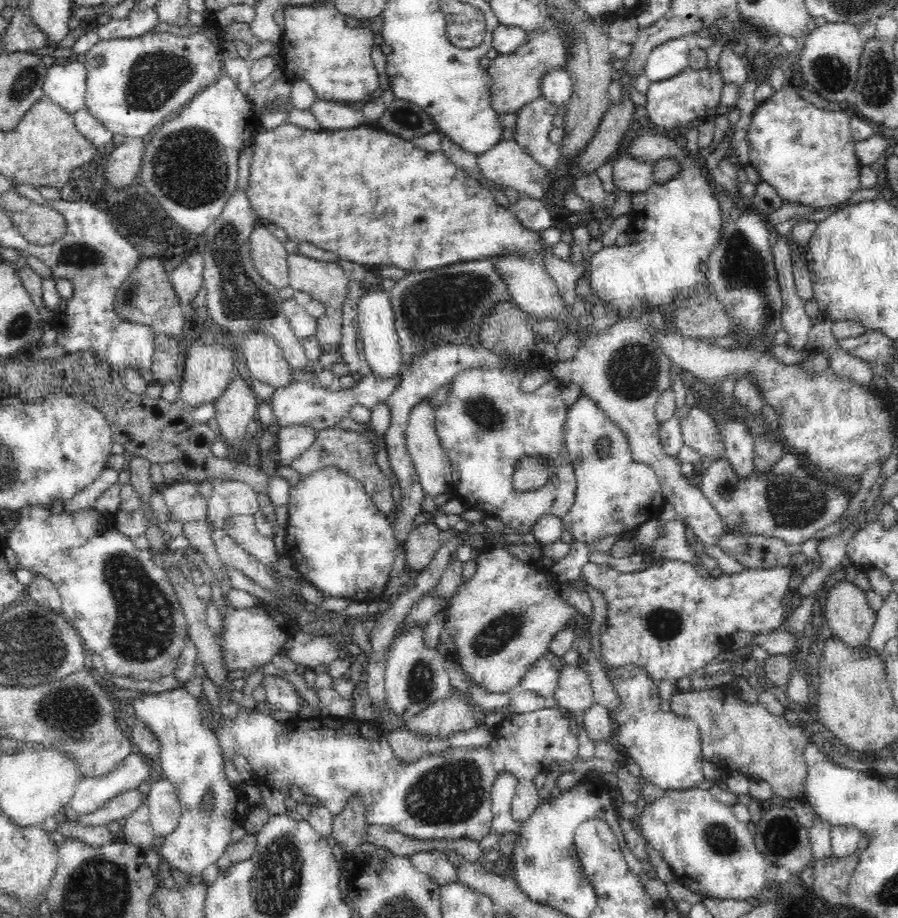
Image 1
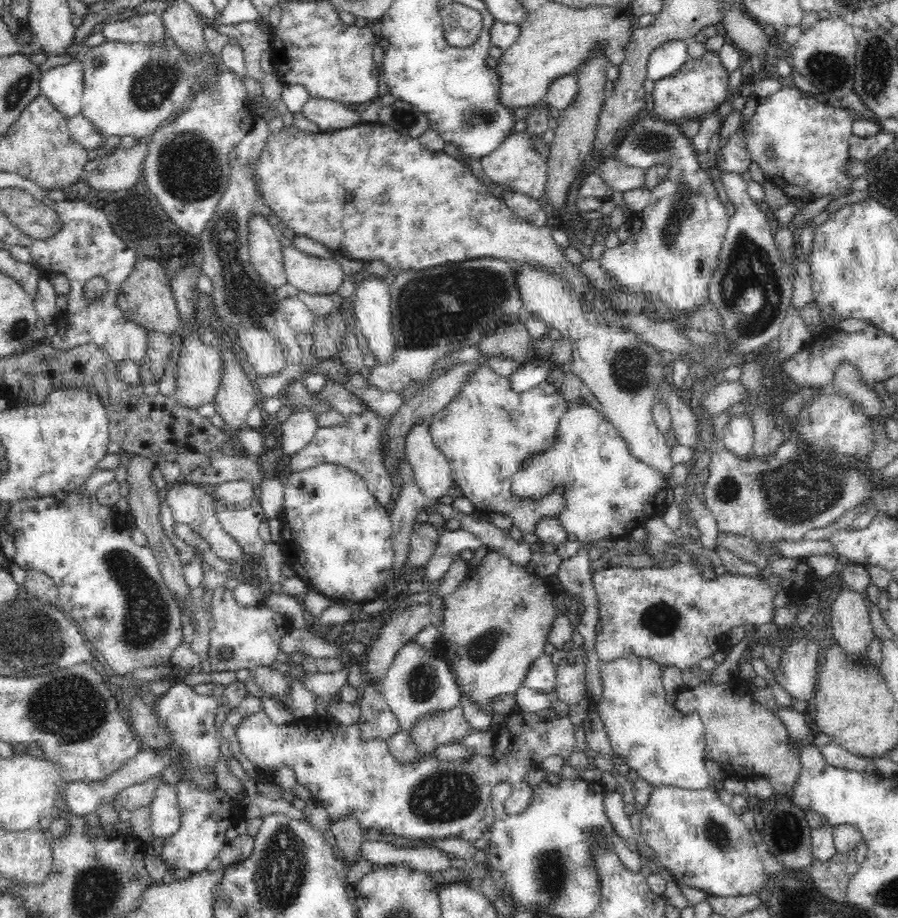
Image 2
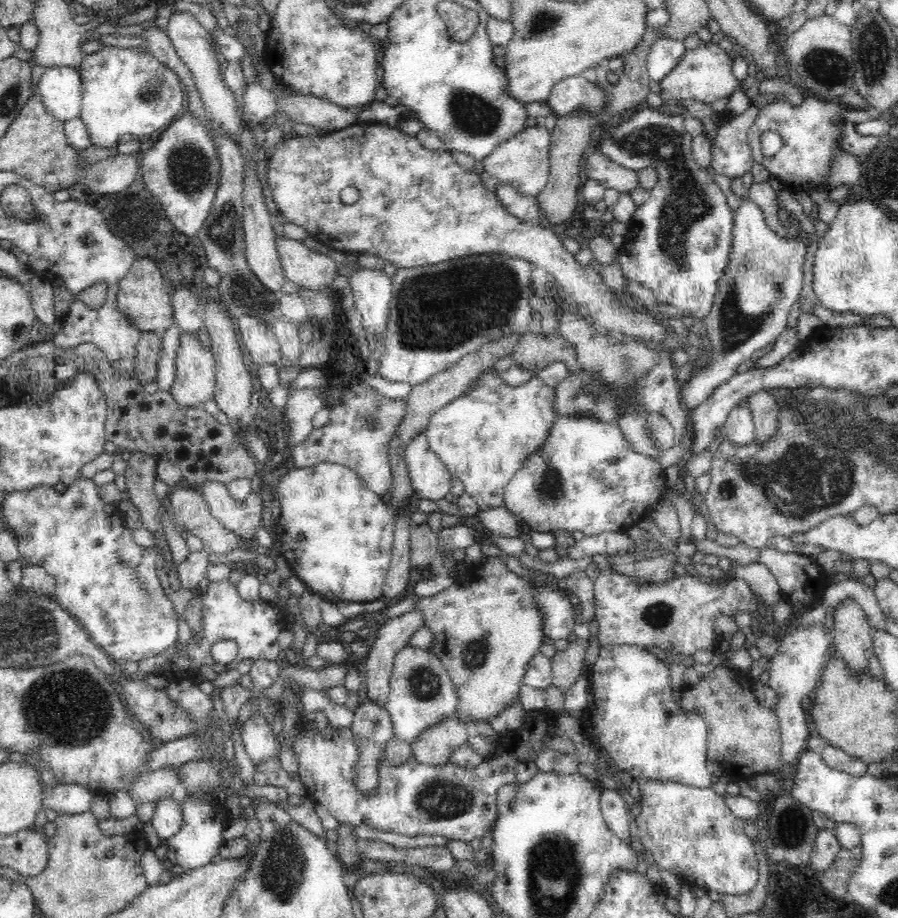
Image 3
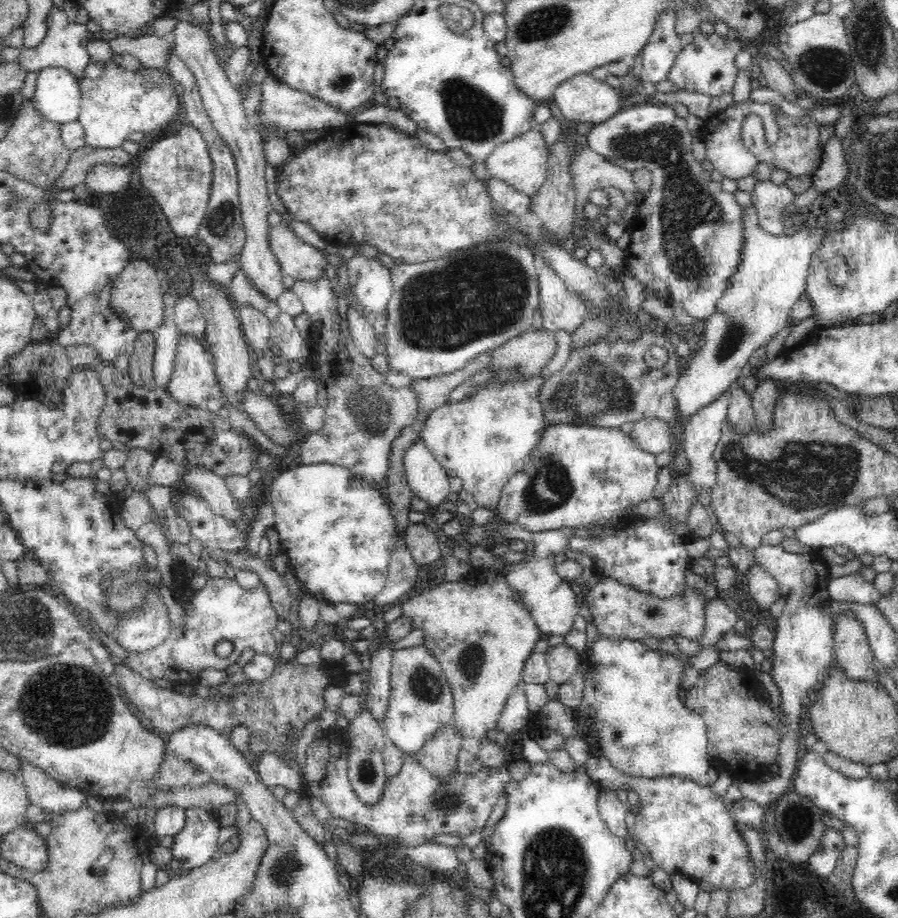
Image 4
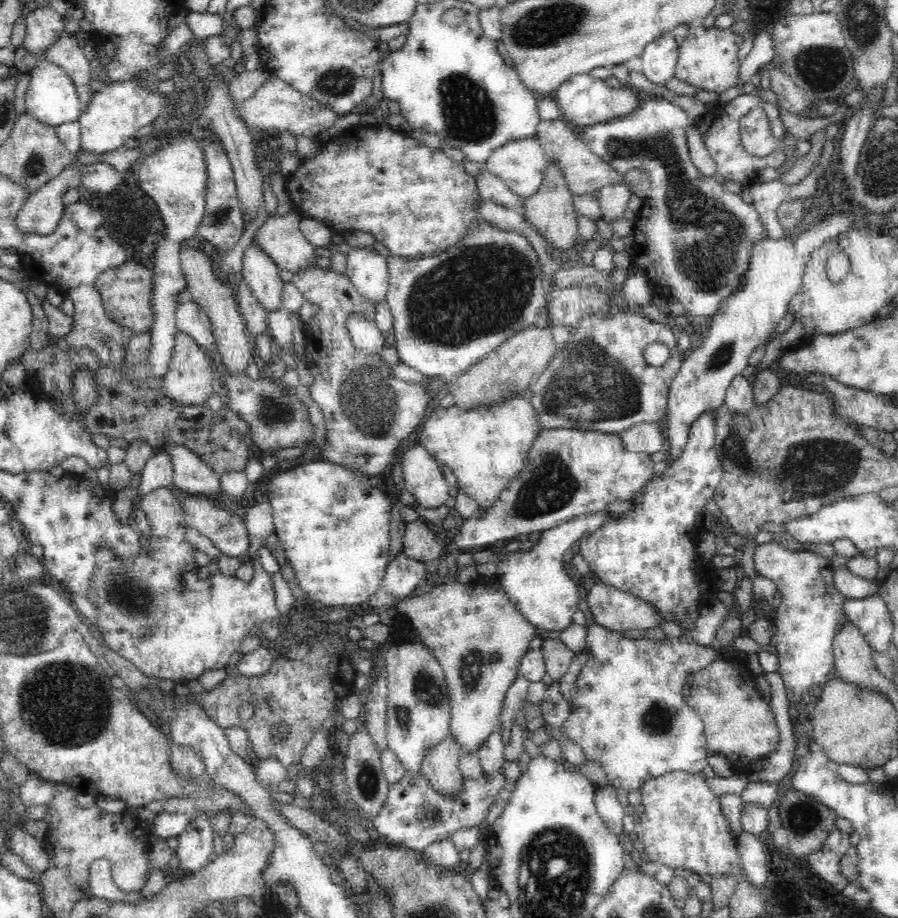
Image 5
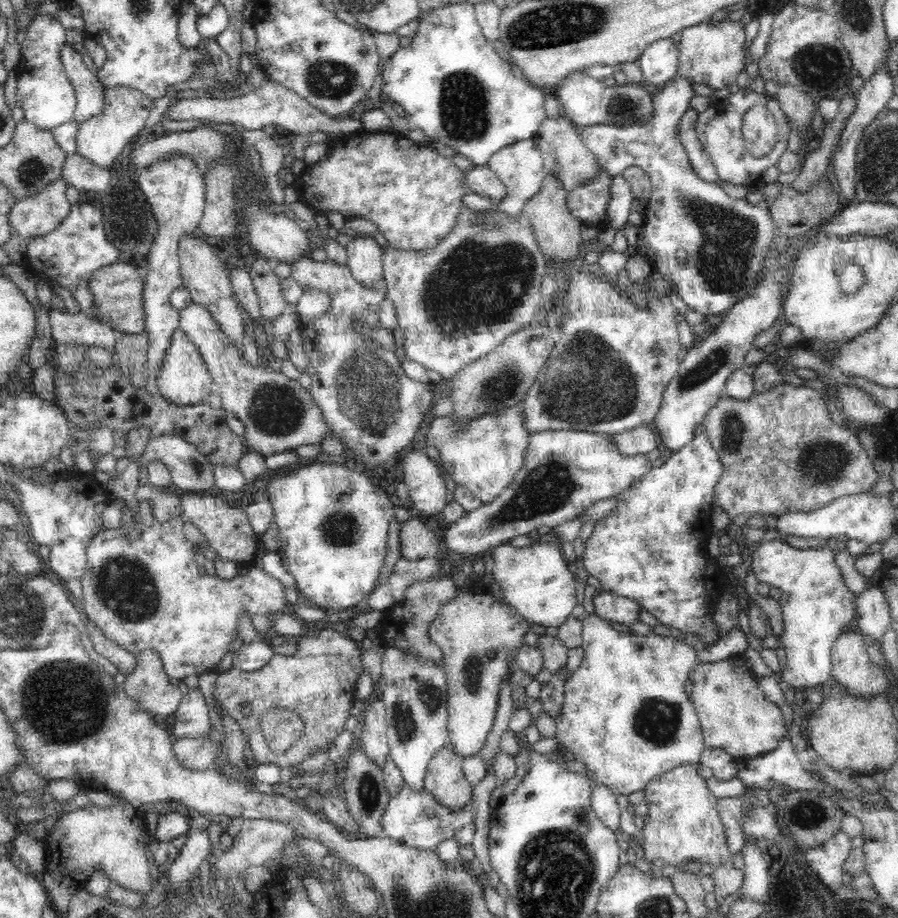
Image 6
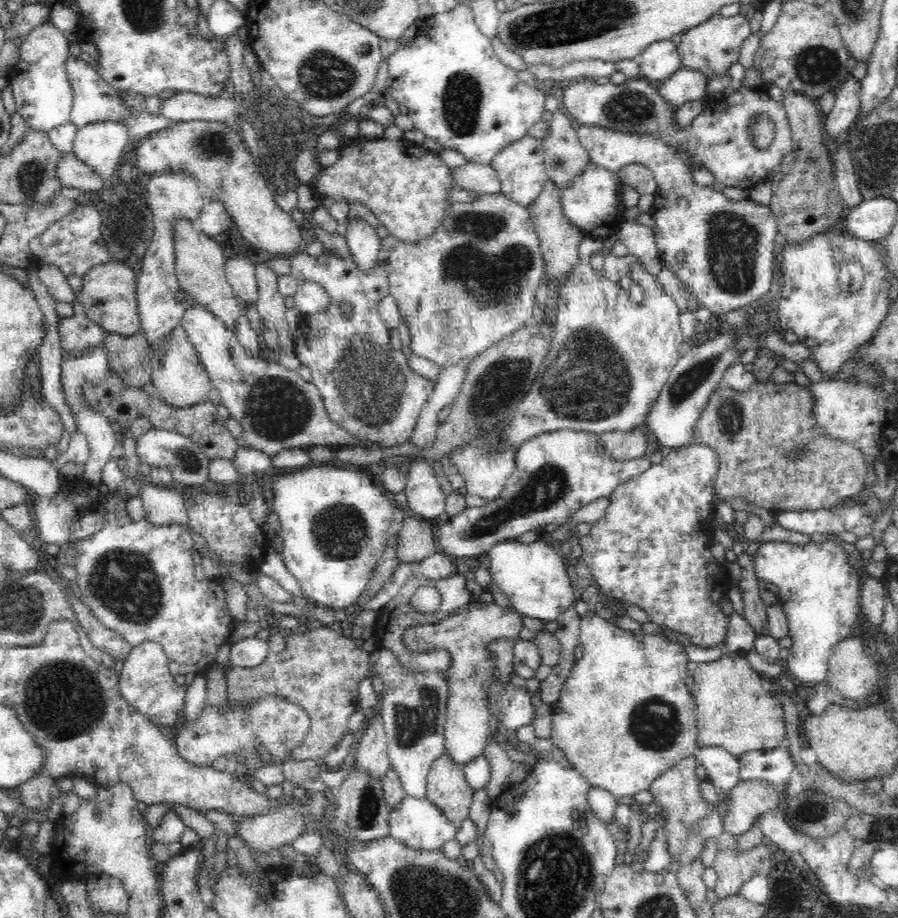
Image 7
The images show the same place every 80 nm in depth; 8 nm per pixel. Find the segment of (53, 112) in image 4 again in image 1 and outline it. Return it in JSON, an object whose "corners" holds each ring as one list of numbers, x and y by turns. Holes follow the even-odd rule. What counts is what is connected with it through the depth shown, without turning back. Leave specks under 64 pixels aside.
{"corners":[[84,63,52,65,43,82,43,92,67,113,85,106,87,72]]}

